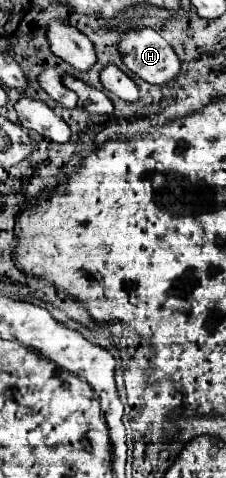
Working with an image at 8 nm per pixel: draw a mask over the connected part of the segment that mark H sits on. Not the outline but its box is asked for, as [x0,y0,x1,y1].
[119,27,181,85]

